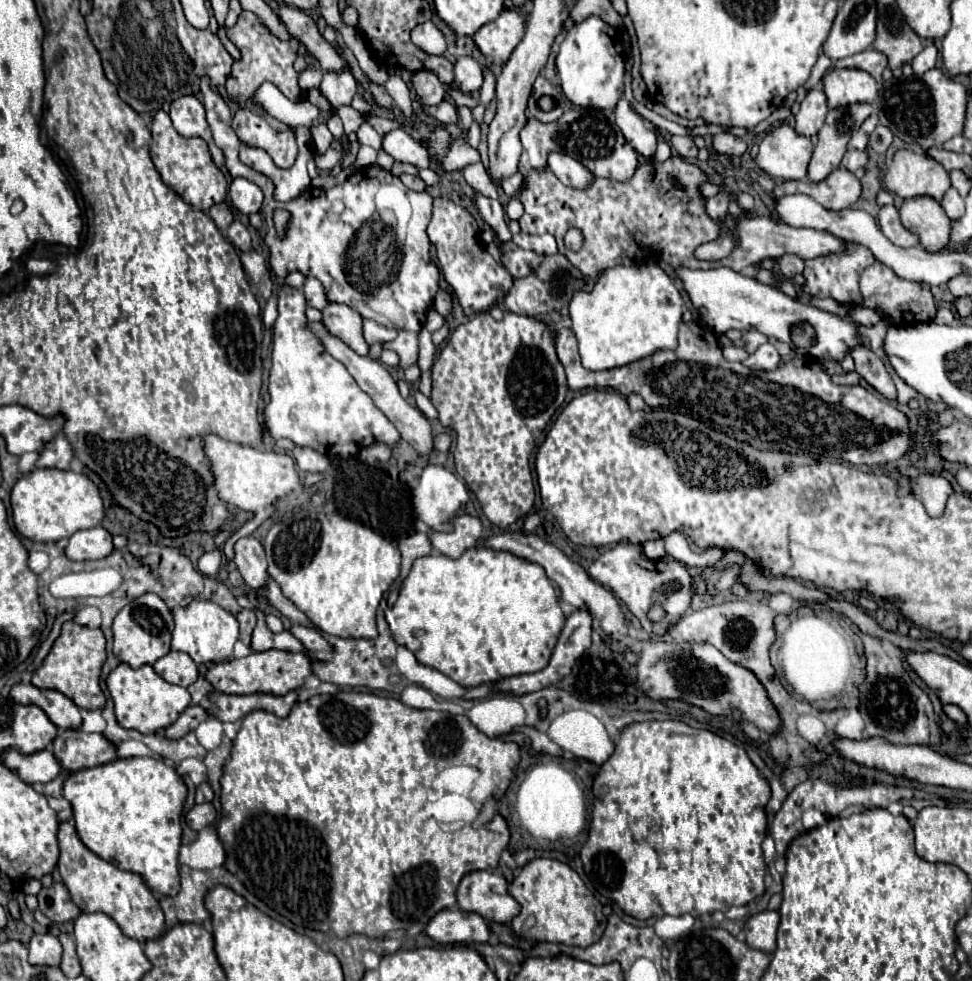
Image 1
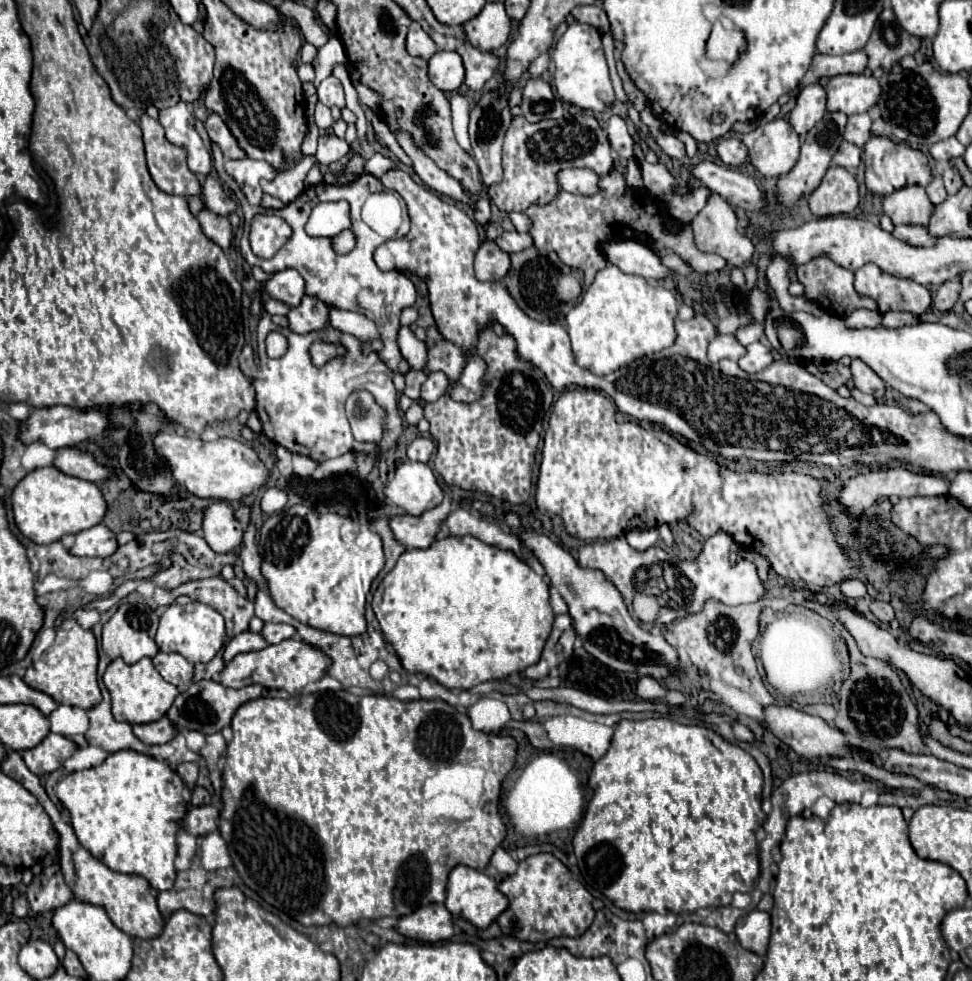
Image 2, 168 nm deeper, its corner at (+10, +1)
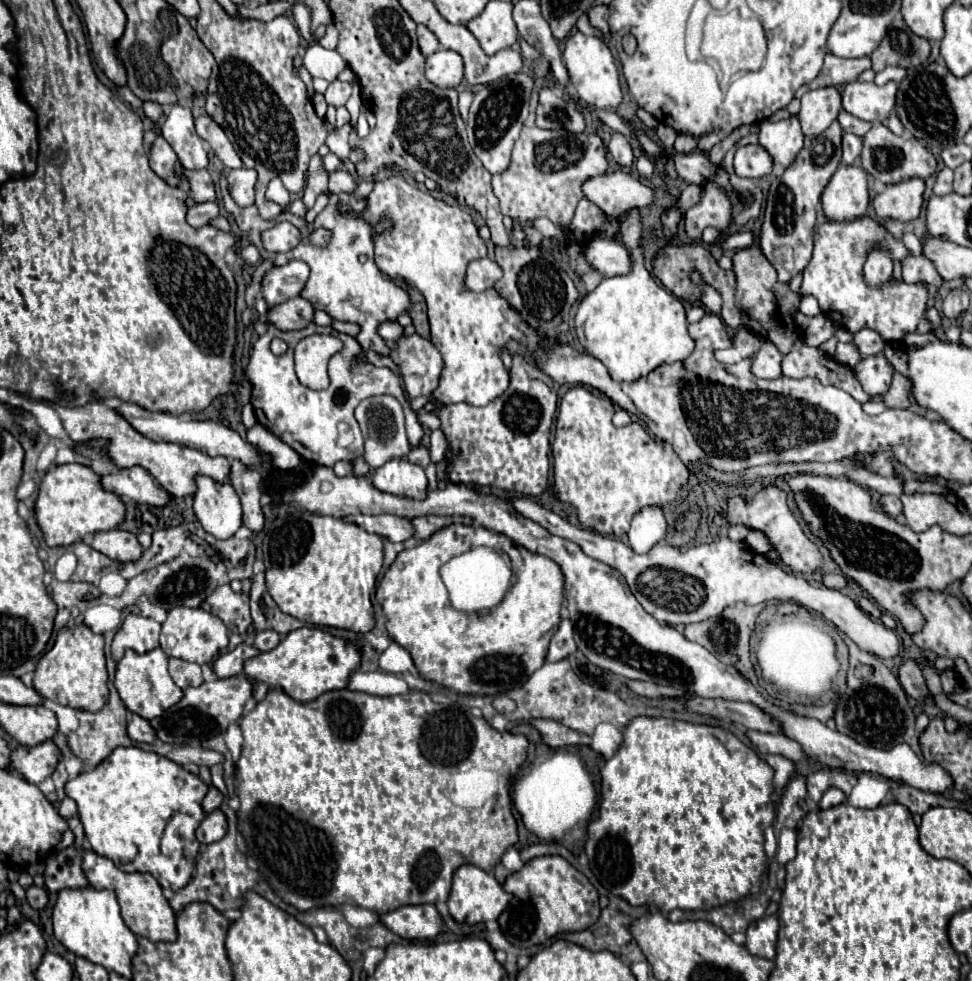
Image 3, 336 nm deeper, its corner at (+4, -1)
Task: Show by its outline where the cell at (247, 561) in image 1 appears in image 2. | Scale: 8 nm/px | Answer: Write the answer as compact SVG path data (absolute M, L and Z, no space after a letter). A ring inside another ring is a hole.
M214 502L204 510L202 534L208 546L218 554L238 554L244 528L234 520L234 508L228 502Z

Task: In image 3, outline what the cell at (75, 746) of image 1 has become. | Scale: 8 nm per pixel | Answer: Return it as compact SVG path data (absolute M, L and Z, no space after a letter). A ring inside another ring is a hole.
M52 740L38 744L34 748L20 744L8 746L10 746L10 770L20 774L32 784L40 784L42 780L46 780L60 760L60 752Z

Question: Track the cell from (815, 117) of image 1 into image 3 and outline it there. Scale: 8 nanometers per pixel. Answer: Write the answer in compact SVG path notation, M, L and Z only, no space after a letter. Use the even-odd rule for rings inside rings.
M834 86L808 90L802 96L802 108L798 114L804 136L814 138L822 134L836 120L840 108L842 108L840 92Z

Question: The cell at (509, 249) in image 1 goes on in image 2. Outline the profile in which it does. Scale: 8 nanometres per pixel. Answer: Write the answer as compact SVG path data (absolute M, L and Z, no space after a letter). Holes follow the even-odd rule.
M486 240L478 248L474 270L480 280L502 280L510 272L510 254L500 250L494 240Z

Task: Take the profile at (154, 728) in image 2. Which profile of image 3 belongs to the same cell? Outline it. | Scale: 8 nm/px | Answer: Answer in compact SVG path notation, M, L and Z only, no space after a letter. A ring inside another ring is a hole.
M132 714L132 718L126 724L126 734L134 740L134 742L152 742L156 740L156 734L152 730L152 726L148 724L148 720L144 720L138 714Z

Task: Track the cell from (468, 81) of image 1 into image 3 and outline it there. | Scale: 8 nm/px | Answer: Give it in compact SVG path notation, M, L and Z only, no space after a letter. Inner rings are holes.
M438 50L426 58L426 78L440 88L456 88L464 78L462 56L454 50Z

